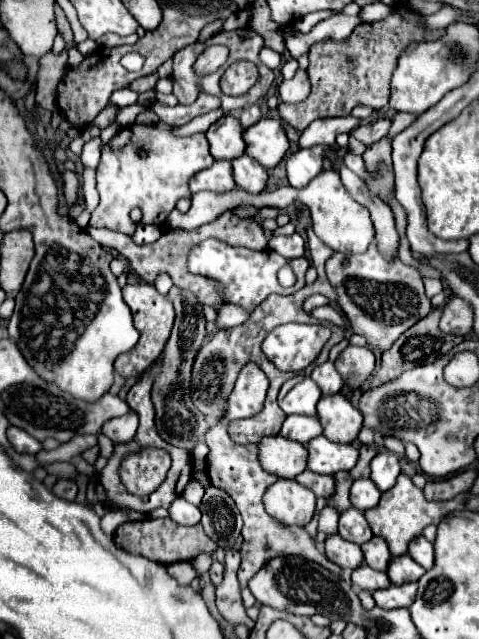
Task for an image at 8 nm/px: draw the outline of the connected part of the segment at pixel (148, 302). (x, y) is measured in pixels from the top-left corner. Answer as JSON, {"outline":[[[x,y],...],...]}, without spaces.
{"outline":[[[141,282],[141,284],[127,284],[123,288],[123,300],[133,312],[135,328],[141,332],[141,338],[131,348],[131,352],[125,352],[125,354],[121,354],[115,360],[115,372],[123,374],[123,376],[137,376],[137,374],[143,374],[161,356],[163,346],[165,346],[165,342],[167,342],[167,338],[171,334],[175,314],[173,314],[173,308],[171,308],[171,300],[167,296],[159,294],[153,284],[145,284],[145,282]]]}

